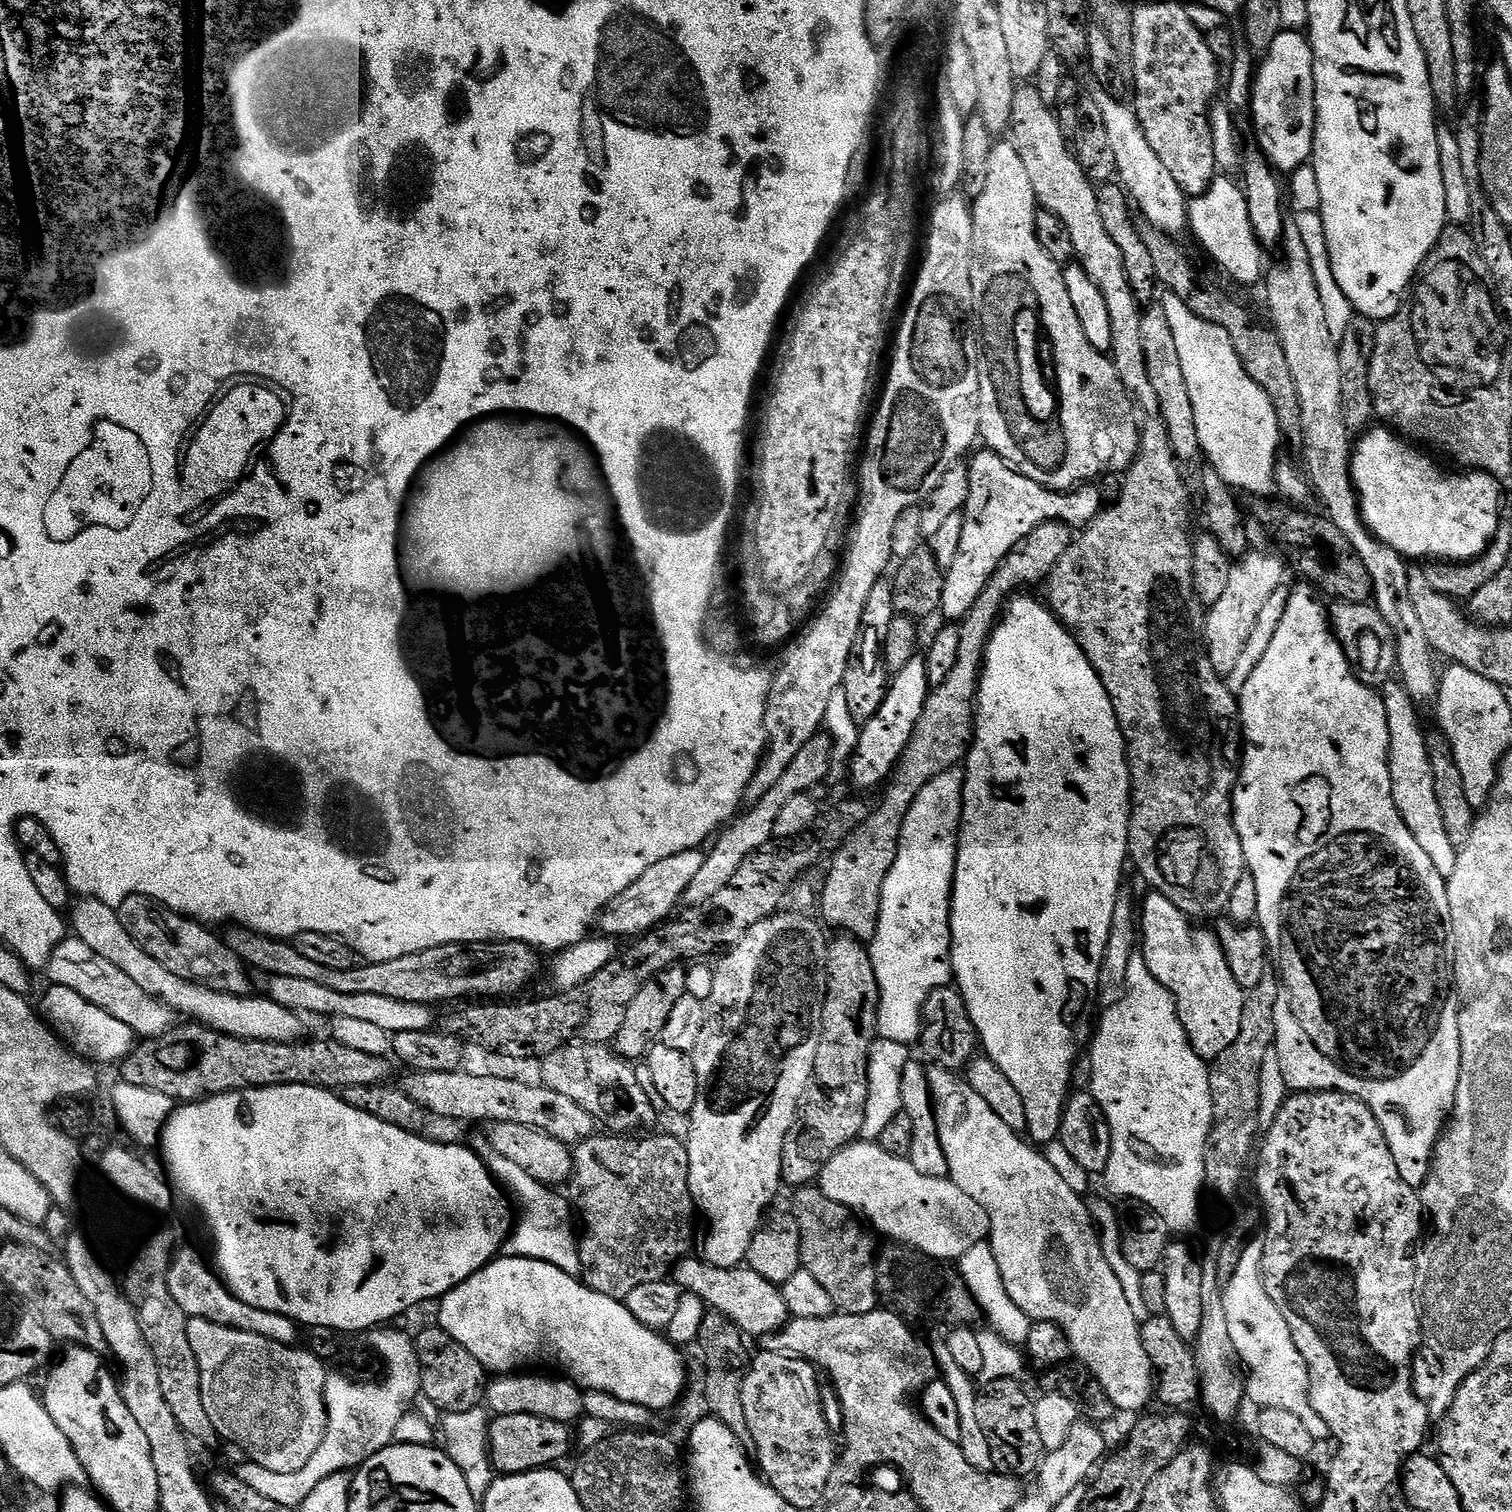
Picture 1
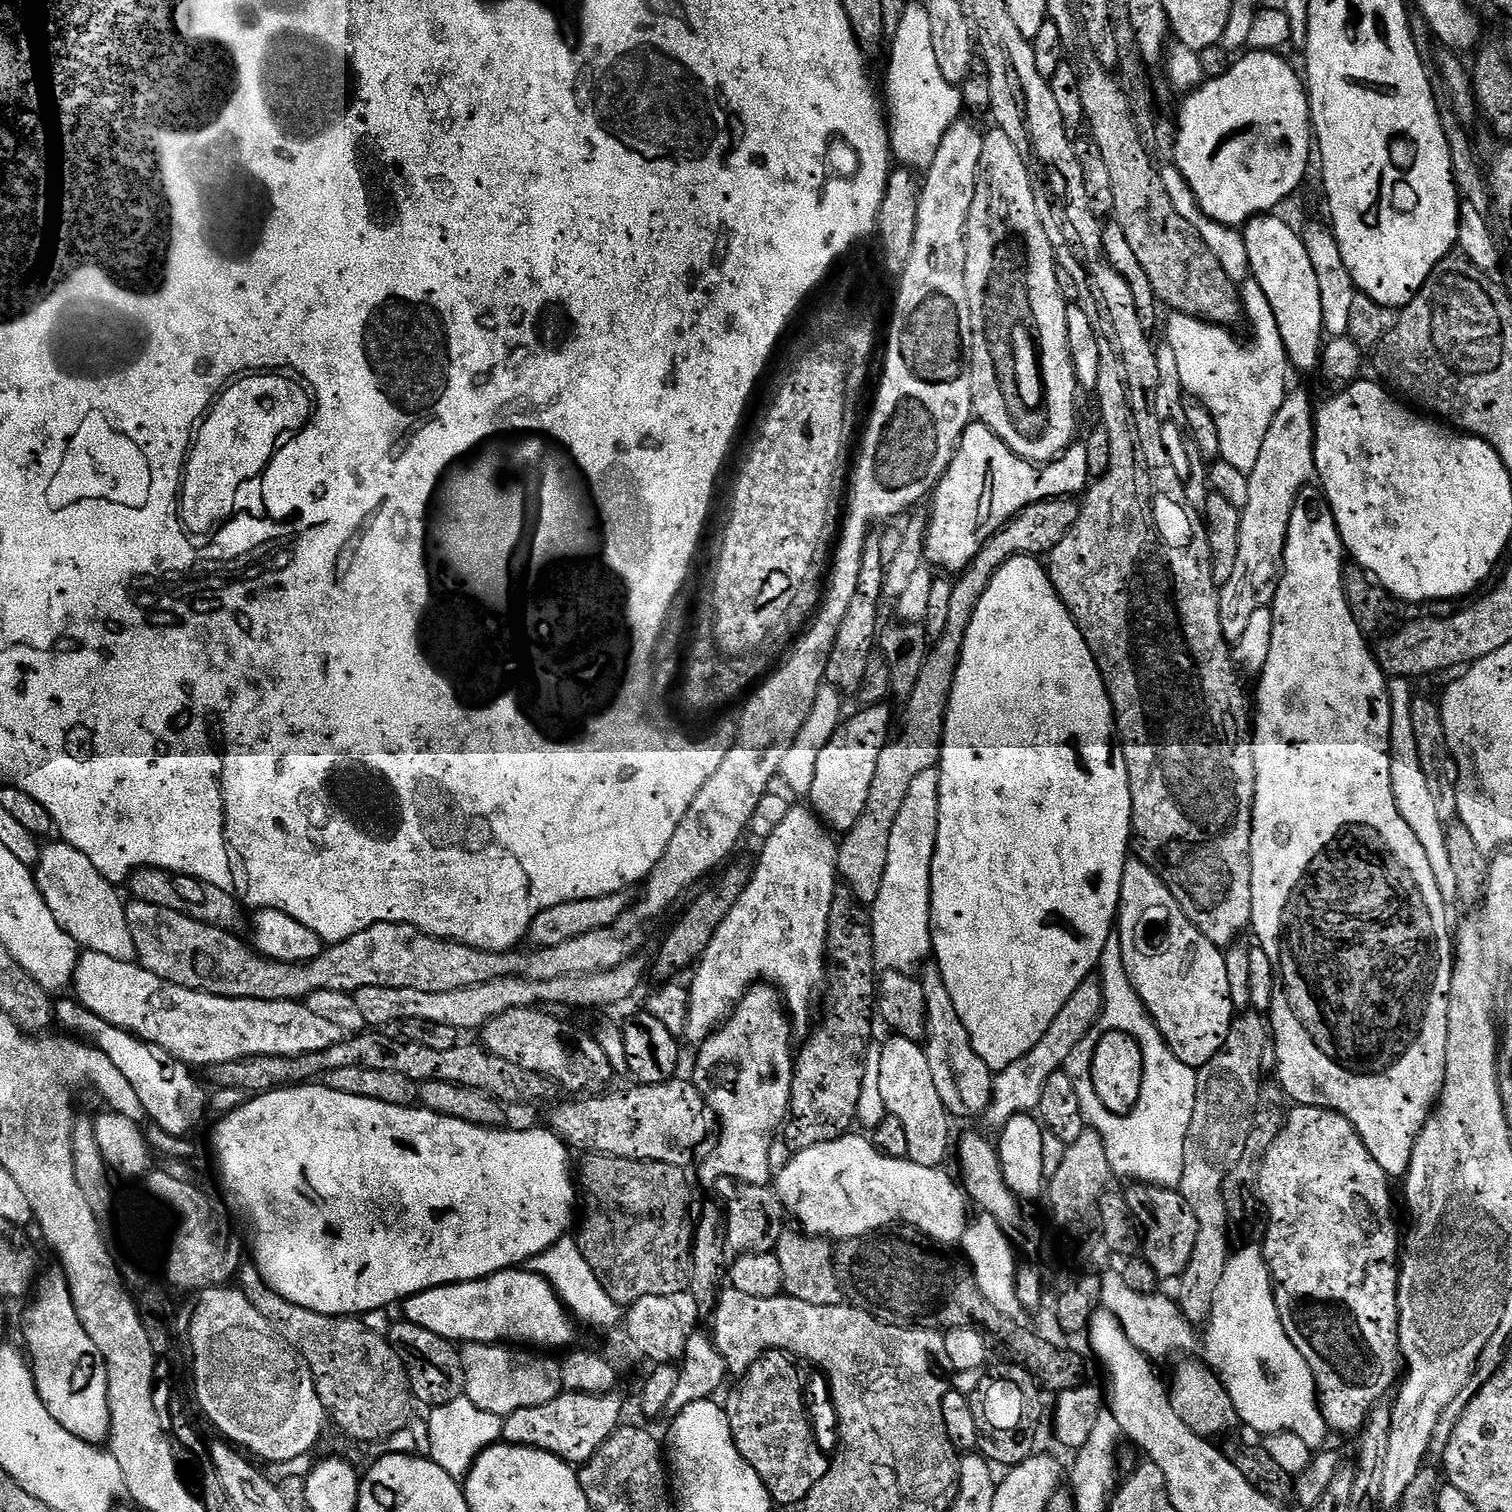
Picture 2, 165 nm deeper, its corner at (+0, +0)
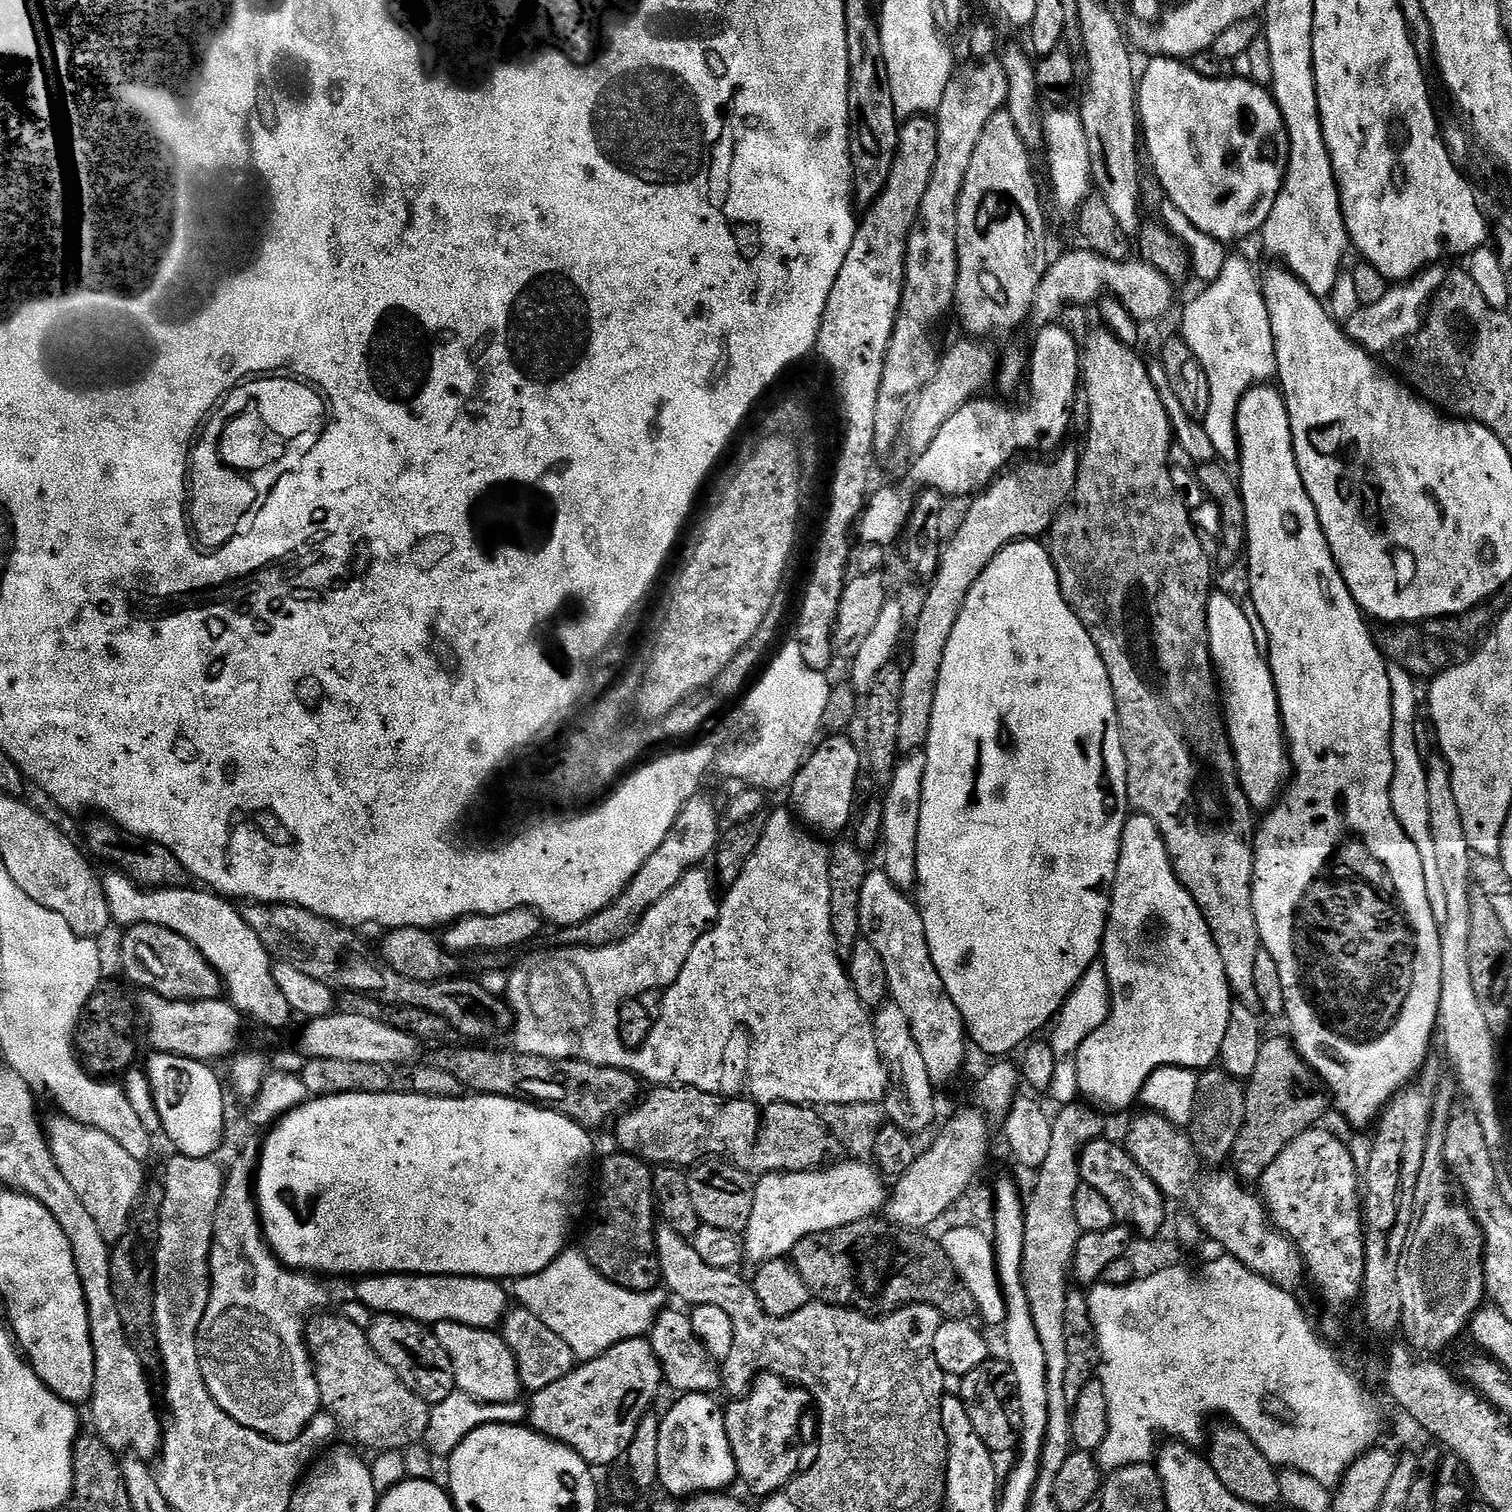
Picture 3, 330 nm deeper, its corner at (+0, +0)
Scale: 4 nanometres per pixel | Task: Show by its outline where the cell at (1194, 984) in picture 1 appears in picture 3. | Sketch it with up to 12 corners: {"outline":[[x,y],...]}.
{"outline":[[1148,816],[1120,839],[1112,1005],[1077,1093],[1124,1112],[1157,1068],[1207,1070],[1234,1003]]}

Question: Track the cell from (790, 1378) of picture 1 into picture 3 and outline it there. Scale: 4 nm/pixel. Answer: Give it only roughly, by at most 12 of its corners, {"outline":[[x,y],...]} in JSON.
{"outline":[[773,1372],[724,1408],[739,1483],[783,1493],[802,1468],[808,1389]]}

